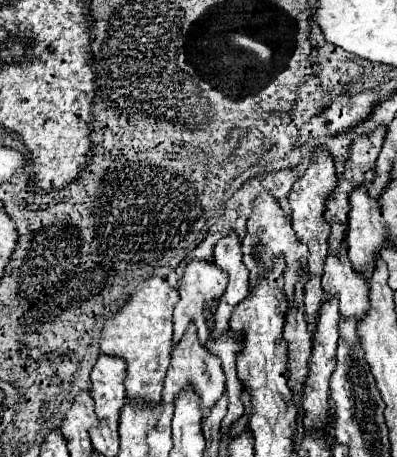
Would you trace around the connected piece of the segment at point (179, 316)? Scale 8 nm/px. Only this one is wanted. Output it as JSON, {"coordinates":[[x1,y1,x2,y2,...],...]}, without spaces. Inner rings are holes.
{"coordinates":[[190,260,184,268,184,276,180,278,178,284,178,292,180,292,180,302,174,306,174,338,172,344,178,344,182,334,186,332,188,324,194,322,198,326,198,338,204,344,208,330,206,330,206,318,204,318,204,306,212,306,216,304,218,296,226,290,226,272,218,270,216,262,208,262,208,260]]}

